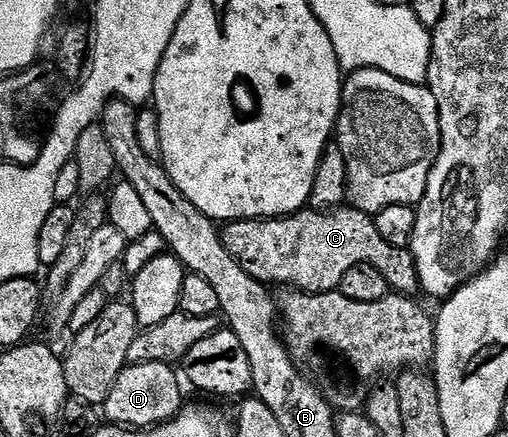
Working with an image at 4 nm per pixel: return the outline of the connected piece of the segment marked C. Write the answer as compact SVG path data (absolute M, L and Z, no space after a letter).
M353 206L336 208L332 212L303 210L273 220L232 220L221 229L222 241L261 284L286 284L287 289L312 294L337 292L344 274L352 266L371 264L384 274L391 289L403 296L413 297L419 291L416 262L409 248L392 246L376 230L371 213Z

